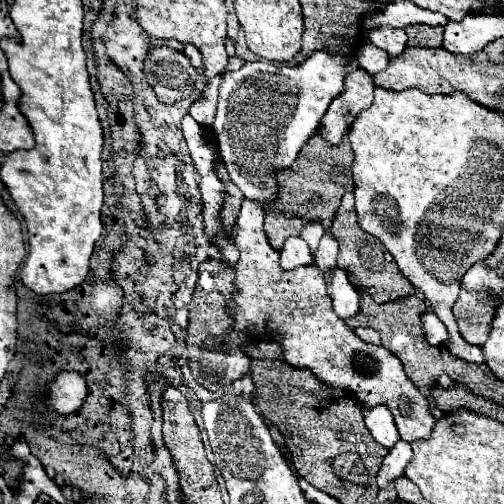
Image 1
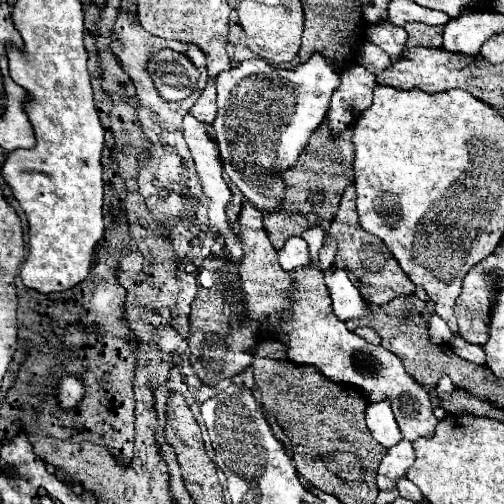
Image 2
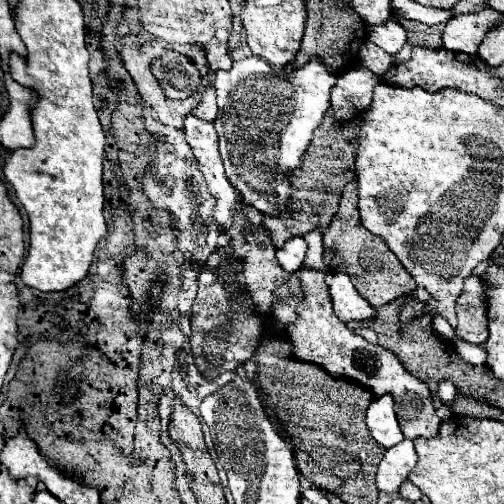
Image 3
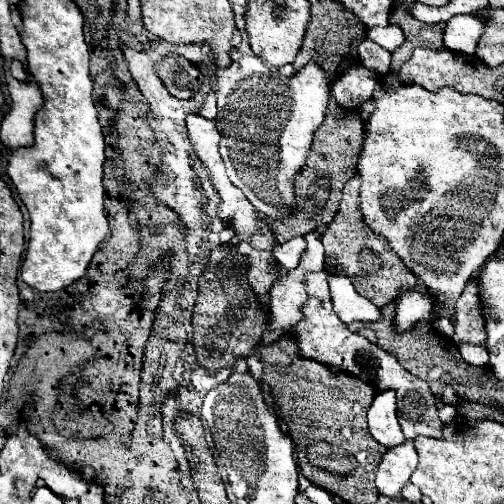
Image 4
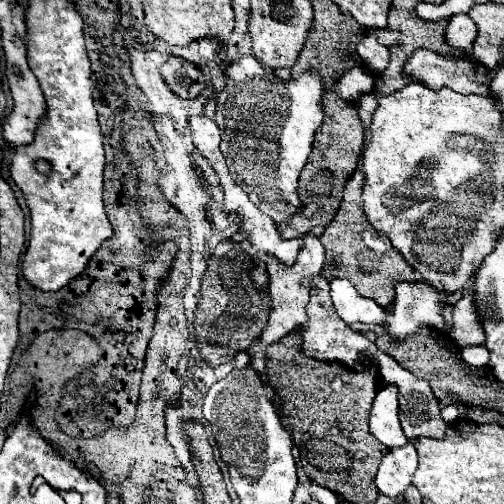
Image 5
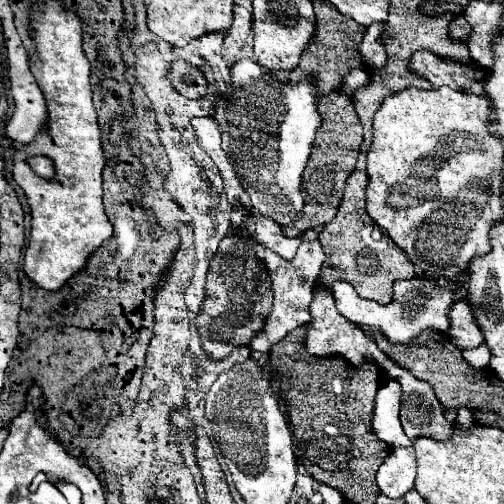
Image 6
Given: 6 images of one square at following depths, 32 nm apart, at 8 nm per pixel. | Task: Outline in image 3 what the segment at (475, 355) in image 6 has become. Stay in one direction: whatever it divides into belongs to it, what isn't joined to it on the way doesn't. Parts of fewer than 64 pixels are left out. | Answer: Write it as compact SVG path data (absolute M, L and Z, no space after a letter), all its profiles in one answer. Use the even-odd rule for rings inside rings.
M454 340L454 346L456 346L456 352L470 364L486 364L486 350L482 346L474 346L474 344L468 344L464 340Z

